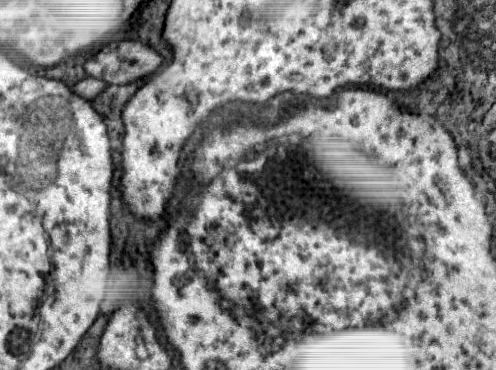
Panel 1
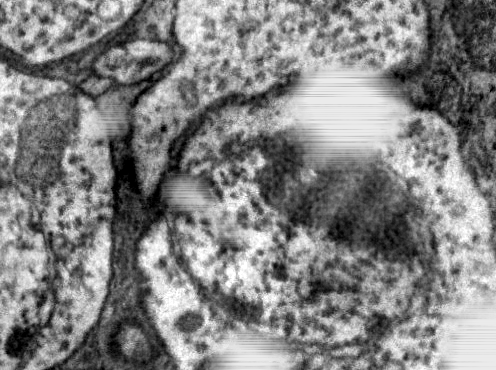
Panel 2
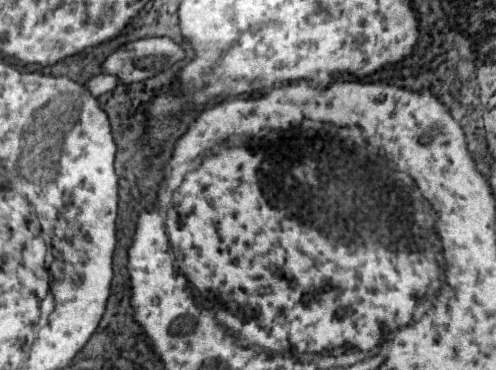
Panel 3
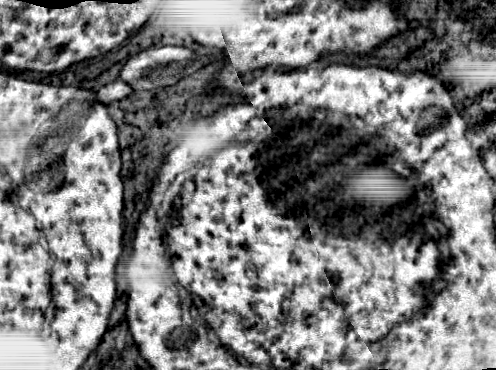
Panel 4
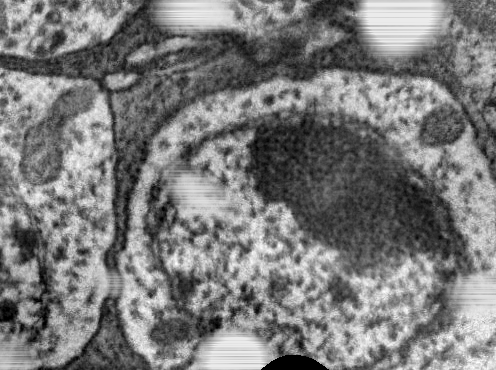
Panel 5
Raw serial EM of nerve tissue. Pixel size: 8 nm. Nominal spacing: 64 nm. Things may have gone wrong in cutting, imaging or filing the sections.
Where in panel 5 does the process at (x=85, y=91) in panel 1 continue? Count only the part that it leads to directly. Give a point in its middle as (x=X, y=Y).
(x=123, y=78)

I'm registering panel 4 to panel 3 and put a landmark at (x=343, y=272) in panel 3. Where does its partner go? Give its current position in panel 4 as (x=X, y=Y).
(x=339, y=262)

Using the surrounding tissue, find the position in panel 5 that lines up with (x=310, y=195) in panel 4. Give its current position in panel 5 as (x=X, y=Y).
(x=314, y=205)

